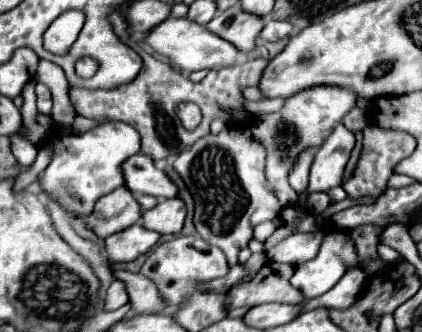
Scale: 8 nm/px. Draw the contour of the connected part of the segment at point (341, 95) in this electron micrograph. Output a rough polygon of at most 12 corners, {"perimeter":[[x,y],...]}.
{"perimeter":[[317,86],[253,118],[267,186],[293,204],[297,156],[323,144],[355,94]]}

